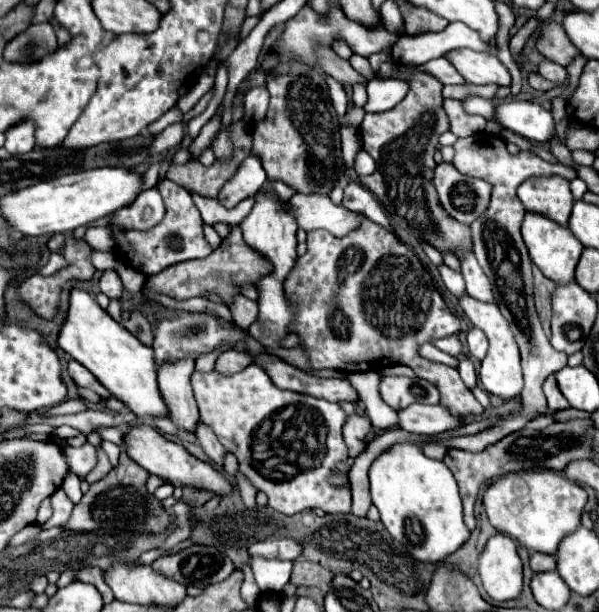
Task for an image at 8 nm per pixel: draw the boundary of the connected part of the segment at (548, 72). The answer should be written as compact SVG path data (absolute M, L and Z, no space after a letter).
M543 61L543 63L539 63L539 75L543 75L547 81L563 83L567 79L567 69L553 61Z

